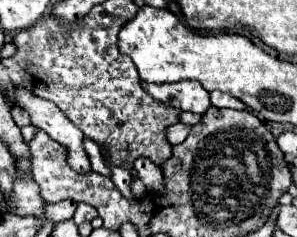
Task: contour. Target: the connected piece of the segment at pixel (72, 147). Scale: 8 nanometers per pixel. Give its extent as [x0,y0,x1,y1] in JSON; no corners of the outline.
[16,91,90,173]

